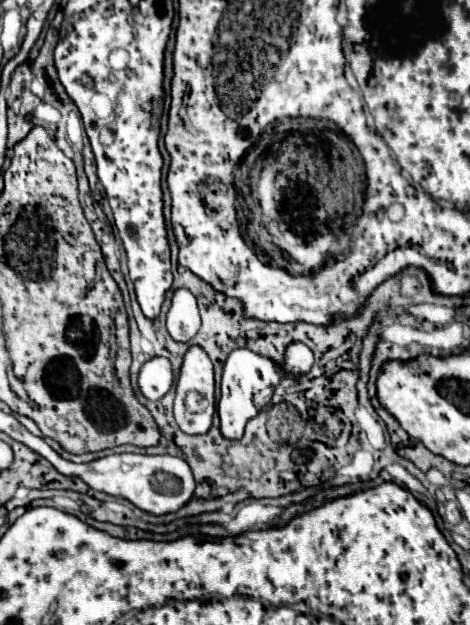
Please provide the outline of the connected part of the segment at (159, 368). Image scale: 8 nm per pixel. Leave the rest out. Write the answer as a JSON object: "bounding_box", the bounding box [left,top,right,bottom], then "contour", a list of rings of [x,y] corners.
{"bounding_box":[137,356,173,400],"contour":[[[155,356],[151,360],[147,360],[141,370],[139,370],[139,378],[137,378],[139,390],[147,400],[159,400],[163,398],[171,384],[173,384],[173,370],[171,370],[171,362],[163,356]]]}

